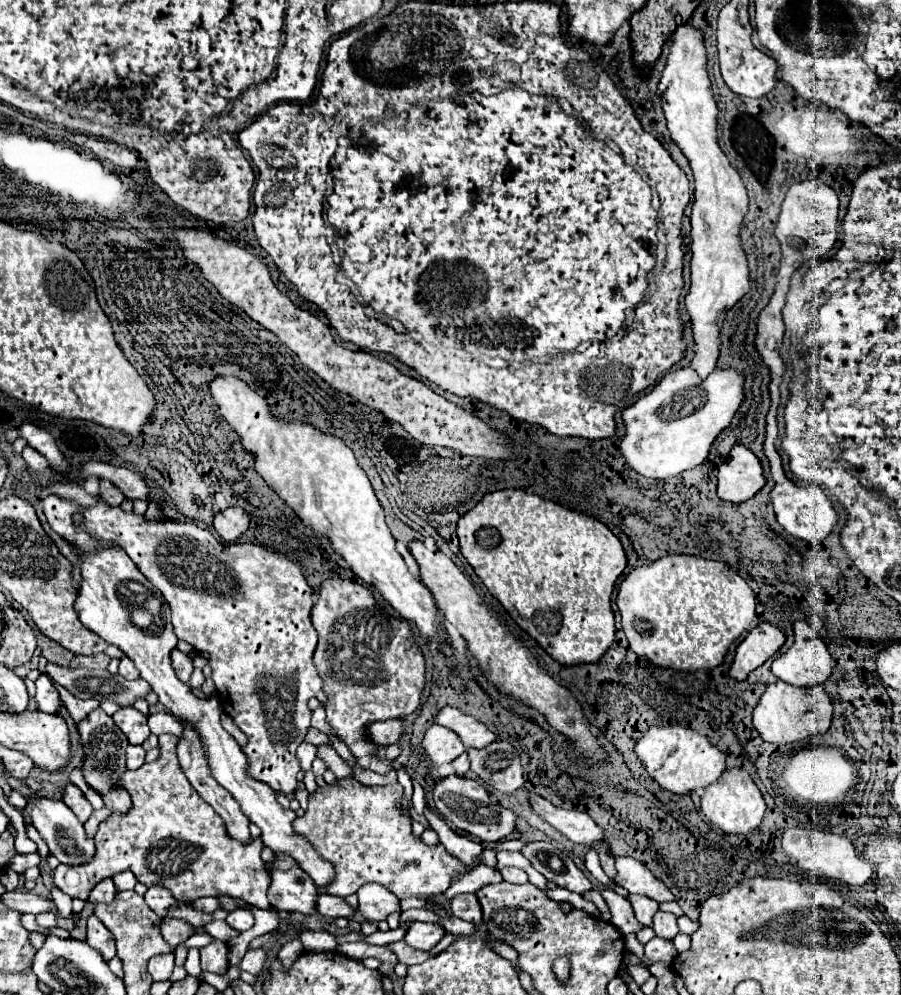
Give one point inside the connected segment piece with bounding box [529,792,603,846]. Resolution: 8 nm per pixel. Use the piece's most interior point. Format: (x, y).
(579, 827)

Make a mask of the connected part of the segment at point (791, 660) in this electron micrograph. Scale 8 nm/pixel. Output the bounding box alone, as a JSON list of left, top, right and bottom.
[771,622,833,686]

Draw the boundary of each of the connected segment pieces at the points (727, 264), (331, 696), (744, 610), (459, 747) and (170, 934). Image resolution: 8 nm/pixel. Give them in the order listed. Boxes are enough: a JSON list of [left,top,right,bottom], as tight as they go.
[[659,24,749,380],[311,578,425,774],[615,554,755,670],[421,724,465,768],[161,920,193,946]]

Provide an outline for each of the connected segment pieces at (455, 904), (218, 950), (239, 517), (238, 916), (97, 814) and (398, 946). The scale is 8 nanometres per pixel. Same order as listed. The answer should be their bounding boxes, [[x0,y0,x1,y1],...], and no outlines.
[[451,894,481,926],[201,940,229,974],[213,506,249,544],[227,910,253,932],[83,807,112,838],[387,940,429,966]]

